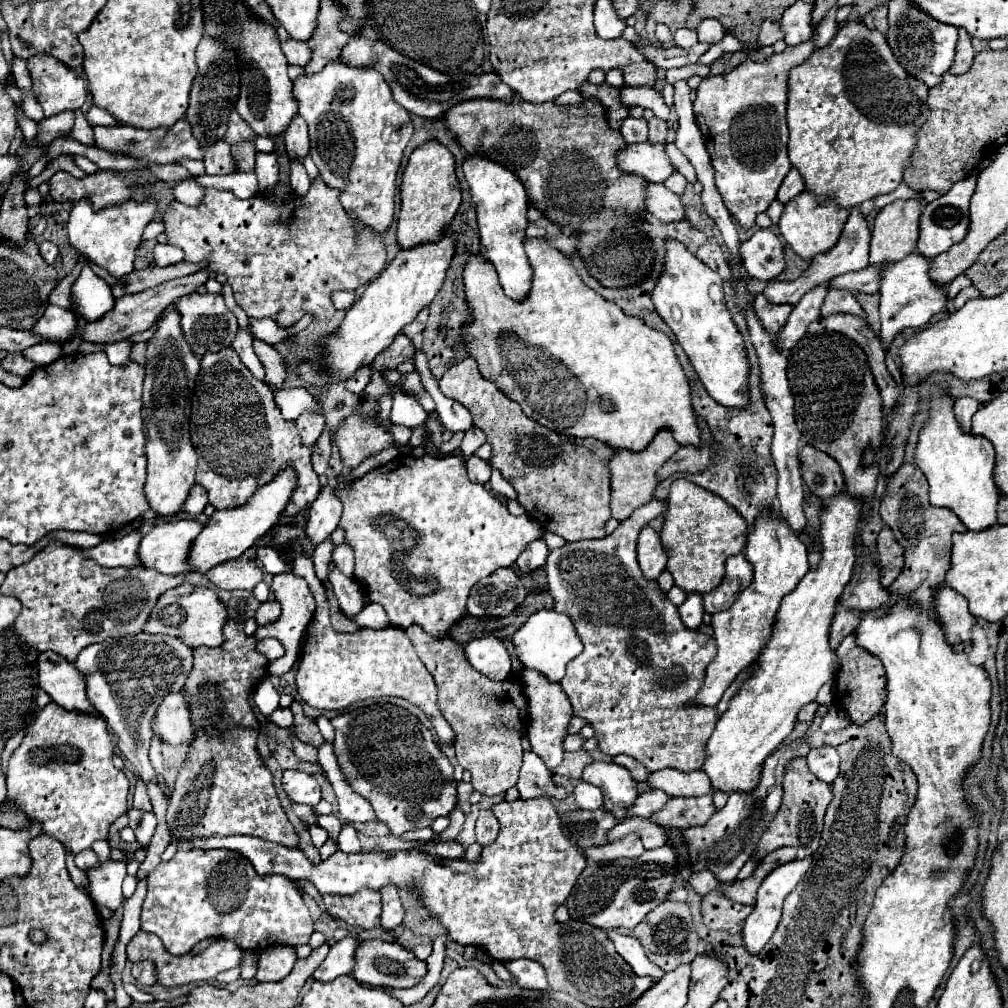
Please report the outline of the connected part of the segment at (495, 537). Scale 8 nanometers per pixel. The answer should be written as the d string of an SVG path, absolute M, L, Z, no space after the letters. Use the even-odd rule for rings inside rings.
M470 427L462 441L462 461L454 455L446 459L436 455L400 455L394 461L372 469L362 479L356 479L350 493L336 495L344 503L340 527L346 531L346 543L356 551L356 579L372 603L380 603L394 627L406 629L416 623L432 635L446 637L448 627L466 613L470 589L498 567L510 567L526 543L544 535L544 529L530 515L514 517L508 509L484 487L472 483L466 475L464 461L480 445L486 443L484 431Z

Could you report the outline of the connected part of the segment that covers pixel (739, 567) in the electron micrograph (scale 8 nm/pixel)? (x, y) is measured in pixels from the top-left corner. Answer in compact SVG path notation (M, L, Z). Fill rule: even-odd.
M742 553L732 555L726 559L726 575L722 579L722 583L712 589L710 593L704 593L704 611L708 613L718 613L728 609L738 595L752 583L752 563L748 563L744 559Z

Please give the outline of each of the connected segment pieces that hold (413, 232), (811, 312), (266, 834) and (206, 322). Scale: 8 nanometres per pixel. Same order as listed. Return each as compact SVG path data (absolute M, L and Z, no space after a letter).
M428 141L420 145L412 155L402 175L400 185L400 217L396 229L396 241L400 249L412 249L420 243L434 243L444 237L458 205L460 205L460 185L454 173L452 153L438 141Z
M828 283L820 285L820 287L814 287L814 291L808 291L798 305L794 305L786 325L780 329L780 333L776 333L776 345L780 347L780 351L786 351L786 349L792 349L808 331L808 325L816 319L820 319L820 307L822 307L822 301L824 301L824 295L828 293L826 291Z
M238 601L238 617L228 619L224 625L224 643L220 647L196 647L194 667L182 687L184 699L188 699L188 709L192 711L192 727L196 727L196 739L192 739L188 749L188 759L182 763L176 785L168 797L166 823L172 839L204 839L208 835L250 835L260 837L284 847L300 847L300 837L296 835L292 823L282 809L276 789L272 785L272 773L264 765L258 753L258 721L248 705L250 693L266 675L268 659L256 651L256 639L244 633L242 615L246 611L246 601Z
M214 293L184 295L184 299L176 301L176 309L182 315L182 331L186 335L186 341L190 343L192 351L198 357L202 357L208 351L218 351L220 347L232 345L232 339L238 333L238 321L236 321L236 315L226 307L222 295L214 295Z

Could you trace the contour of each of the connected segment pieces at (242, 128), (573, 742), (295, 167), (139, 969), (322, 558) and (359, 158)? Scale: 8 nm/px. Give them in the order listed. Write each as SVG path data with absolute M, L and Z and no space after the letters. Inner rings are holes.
M236 109L230 111L230 117L228 117L228 131L226 131L226 141L232 145L232 143L238 143L242 139L248 139L248 135L254 135L248 127L248 123L244 123L244 119L236 113Z
M568 735L568 737L564 739L564 747L566 747L566 751L570 751L570 753L580 751L580 749L584 747L584 743L586 743L586 739L584 739L582 735Z
M290 157L290 171L292 171L292 189L296 193L304 195L310 187L310 179L308 179L308 173L298 157Z
M136 963L132 967L132 975L138 983L142 985L154 985L156 983L156 973L154 973L154 963Z
M328 537L328 539L322 541L322 543L318 545L318 549L316 549L316 555L314 555L314 567L316 567L316 575L318 575L320 581L326 581L326 579L328 579L326 567L328 567L328 563L330 563L330 559L332 559L334 547L336 547L334 541Z
M340 59L328 63L316 75L300 75L294 81L298 113L310 129L310 155L328 187L340 189L340 203L354 217L356 229L370 227L384 233L394 219L396 173L414 125L394 99L378 71L348 67Z

